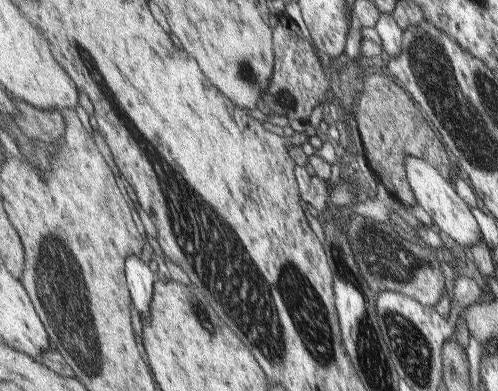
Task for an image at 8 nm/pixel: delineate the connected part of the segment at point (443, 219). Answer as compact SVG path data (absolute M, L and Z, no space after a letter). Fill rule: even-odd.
M407 156L405 158L405 172L407 172L409 186L413 189L413 196L417 199L417 204L425 210L431 218L433 224L445 232L461 246L471 247L482 240L481 231L475 218L471 215L468 206L461 200L461 197L453 191L449 181L446 181L436 168L433 168L428 161L419 157Z

